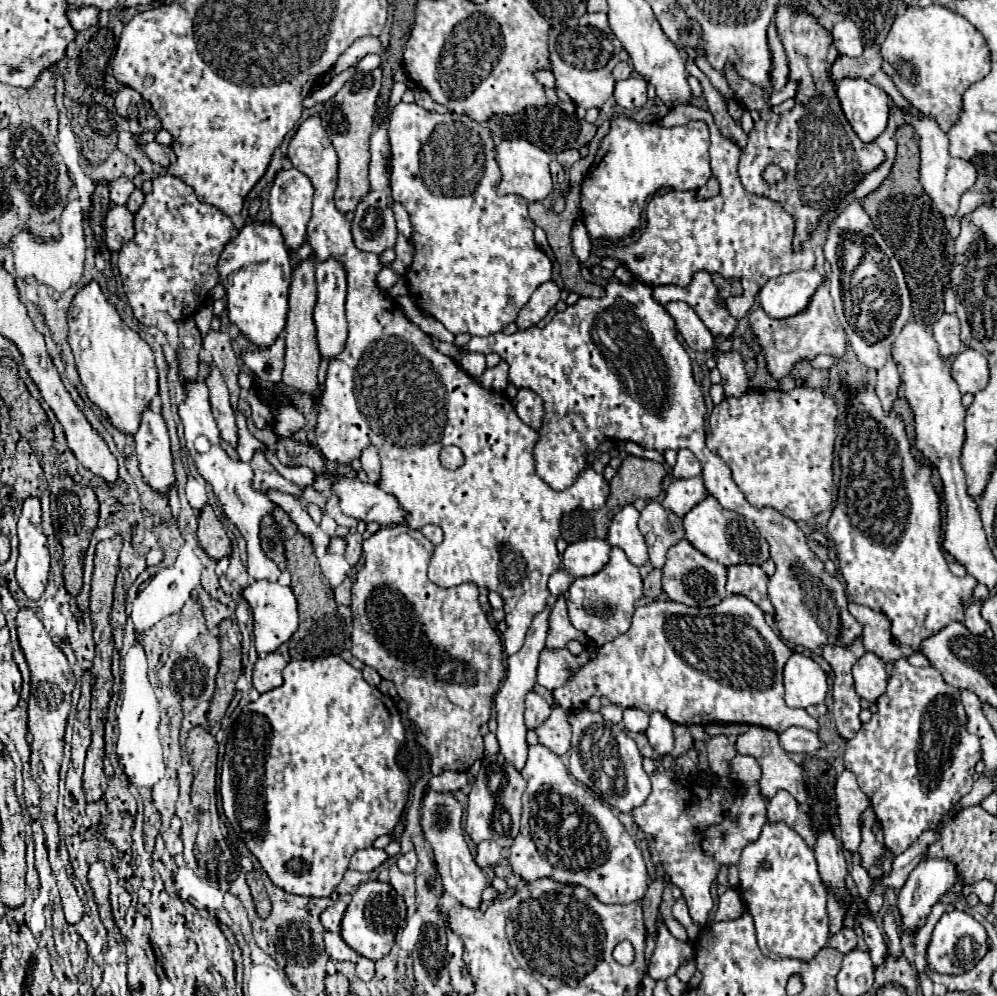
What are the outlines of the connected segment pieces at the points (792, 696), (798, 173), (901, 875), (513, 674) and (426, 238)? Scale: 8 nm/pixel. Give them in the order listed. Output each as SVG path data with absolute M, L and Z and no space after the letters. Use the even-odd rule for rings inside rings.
M794 652L784 666L784 688L784 700L790 708L824 704L828 694L828 676L810 656Z
M780 4L774 18L788 58L788 78L798 82L798 92L794 98L796 106L790 112L774 114L768 104L768 90L744 80L732 64L726 64L724 76L728 86L736 94L736 100L748 100L750 108L746 109L760 112L760 120L748 134L748 144L740 156L740 182L746 192L782 204L782 208L796 218L792 248L794 252L798 252L802 248L802 242L806 242L810 238L810 232L818 226L820 218L832 208L840 206L846 194L852 192L868 172L876 170L886 160L886 156L876 144L864 144L842 112L836 96L836 84L830 78L830 68L838 58L838 50L832 44L832 34L818 22L816 16L798 12L788 4ZM768 164L778 164L786 172L784 182L770 186L762 178L762 170Z
M928 830L924 832L918 842L914 846L910 846L906 852L902 852L900 856L896 856L896 860L892 862L892 872L886 876L886 878L880 878L876 886L872 886L872 894L870 894L870 900L868 900L868 908L878 912L880 906L882 906L882 894L892 888L892 886L904 886L908 874L916 868L916 864L920 864L922 860L922 852L926 850L928 844L932 844L934 840L938 838L938 834L934 830Z
M552 602L548 604L548 608L544 612L540 612L528 634L526 634L526 642L524 646L518 650L518 654L512 654L508 658L508 674L506 680L502 682L498 694L496 694L496 710L498 710L498 728L496 728L496 738L500 744L500 754L520 772L526 764L526 724L524 724L524 698L526 694L534 688L536 684L536 666L538 666L538 654L544 648L546 642L546 632L548 632L548 616L552 610Z
M416 88L414 94L416 104L400 102L388 116L392 198L406 208L414 228L414 260L406 272L410 298L452 334L468 332L472 336L488 336L502 332L506 324L516 320L534 290L550 280L552 262L534 242L534 222L528 216L528 202L522 196L498 196L496 192L500 168L488 128L464 114L446 112L422 88Z

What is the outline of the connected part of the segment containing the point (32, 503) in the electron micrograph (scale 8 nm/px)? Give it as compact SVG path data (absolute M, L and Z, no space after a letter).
M26 498L22 504L22 514L18 518L20 546L18 546L16 580L28 600L38 600L42 596L50 572L48 540L42 534L40 516L42 516L40 500Z

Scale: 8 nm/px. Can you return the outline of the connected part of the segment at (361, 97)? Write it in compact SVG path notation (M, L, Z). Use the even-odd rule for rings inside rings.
M374 70L370 74L356 72L354 78L350 78L344 88L326 100L320 110L322 124L328 132L328 138L332 140L338 158L340 158L340 168L338 168L338 188L334 194L334 202L340 212L352 212L356 204L362 200L362 196L368 192L368 164L370 164L370 152L368 152L368 142L372 134L372 124L374 124L374 112L376 112L376 98L380 90L380 80L382 80L382 70Z

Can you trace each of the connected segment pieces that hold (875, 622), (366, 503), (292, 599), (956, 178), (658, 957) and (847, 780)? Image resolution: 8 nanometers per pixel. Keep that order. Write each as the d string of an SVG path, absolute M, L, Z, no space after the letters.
M850 604L850 612L864 628L862 642L866 652L876 654L882 662L896 662L898 658L903 657L900 646L892 638L890 622L884 614L874 612L872 608L866 608L860 604Z
M338 478L332 492L340 498L340 508L346 516L378 522L380 526L404 524L406 512L400 508L396 496L384 492L376 484L360 482L358 478Z
M258 580L248 584L242 590L244 600L250 604L252 608L252 616L254 616L254 646L258 650L258 654L270 654L276 652L280 644L288 642L290 636L296 632L298 628L298 612L296 612L296 596L292 592L292 588L288 586L280 586L278 582L268 582L268 580Z
M918 114L918 118L914 116L906 116L906 122L914 126L916 134L920 136L920 184L924 188L924 192L932 198L934 206L940 210L940 214L944 218L952 218L958 212L958 202L960 196L974 186L978 170L962 160L962 158L952 158L948 154L948 136L938 128L938 124L934 122L934 118L926 118L922 114Z
M658 918L658 934L656 934L656 948L654 956L648 966L648 974L654 980L666 980L670 978L678 966L692 956L692 946L688 942L680 942L668 932L668 926L662 918Z
M844 770L836 780L836 802L840 810L840 836L842 846L848 852L856 852L860 846L860 814L870 806L868 796L860 790L856 776Z

